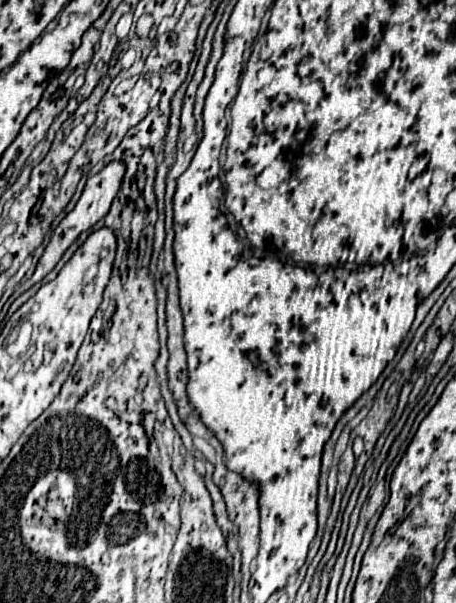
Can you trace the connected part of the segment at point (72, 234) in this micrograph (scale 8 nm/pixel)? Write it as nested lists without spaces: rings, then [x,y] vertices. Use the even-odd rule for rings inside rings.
[[[111,161],[111,163],[109,163],[107,167],[103,167],[97,175],[93,175],[93,177],[87,179],[85,189],[83,189],[83,193],[81,193],[81,197],[79,197],[75,209],[69,211],[69,213],[61,219],[61,223],[57,225],[57,229],[55,229],[53,235],[51,235],[49,245],[45,247],[45,251],[43,251],[43,255],[41,255],[41,259],[61,259],[61,255],[65,253],[65,249],[79,237],[79,233],[81,233],[81,231],[87,231],[89,227],[93,227],[93,225],[109,211],[109,205],[111,205],[113,197],[117,195],[119,187],[121,187],[123,175],[125,175],[125,163],[121,163],[121,161]]]

